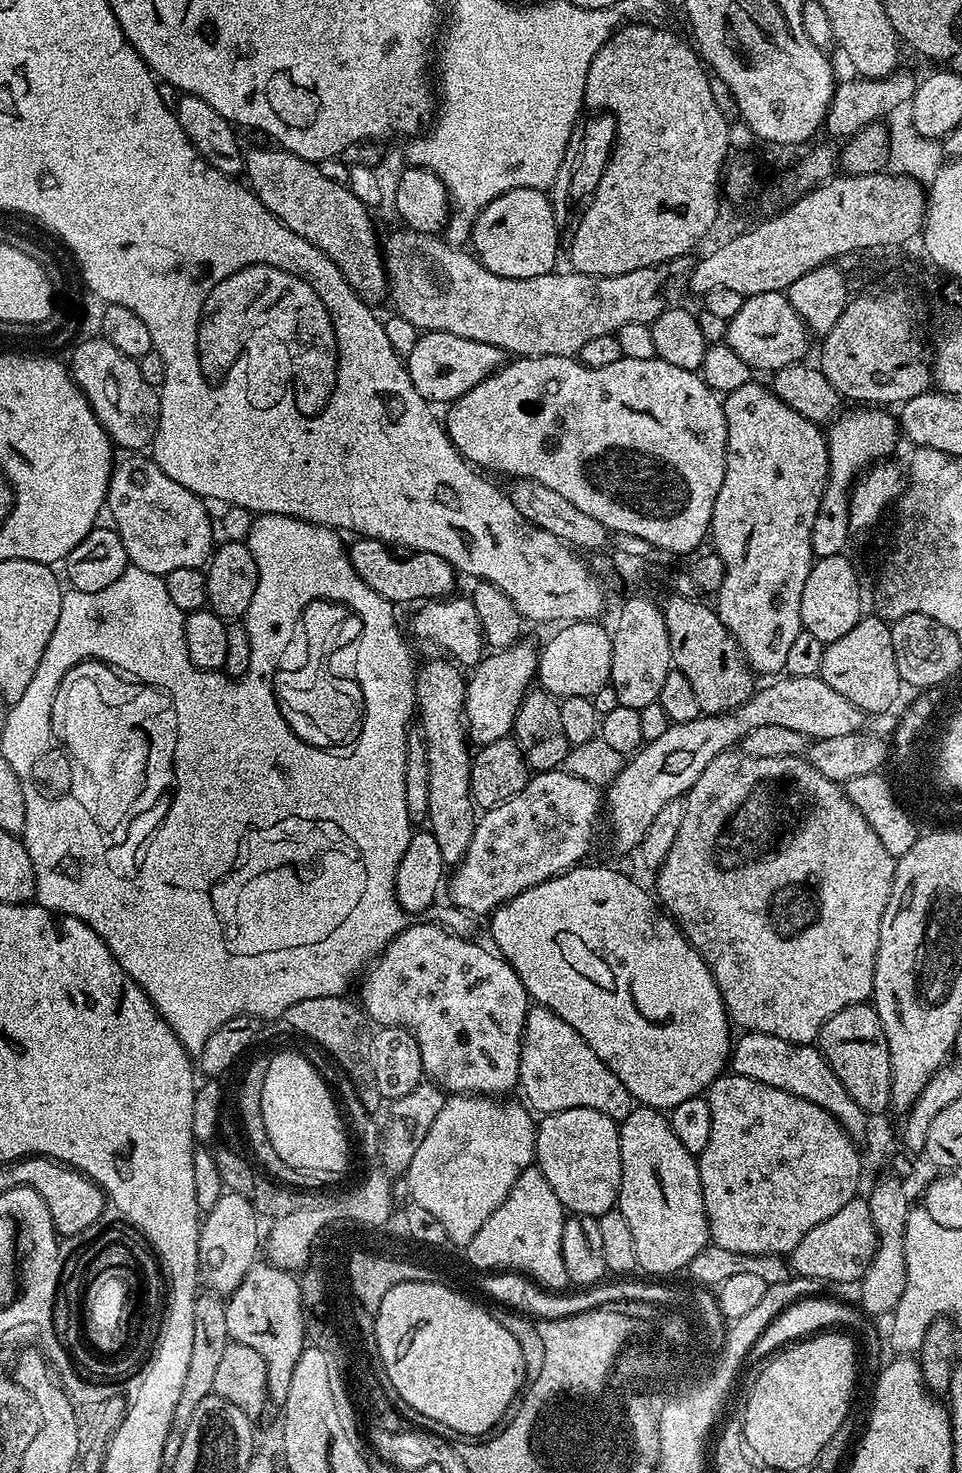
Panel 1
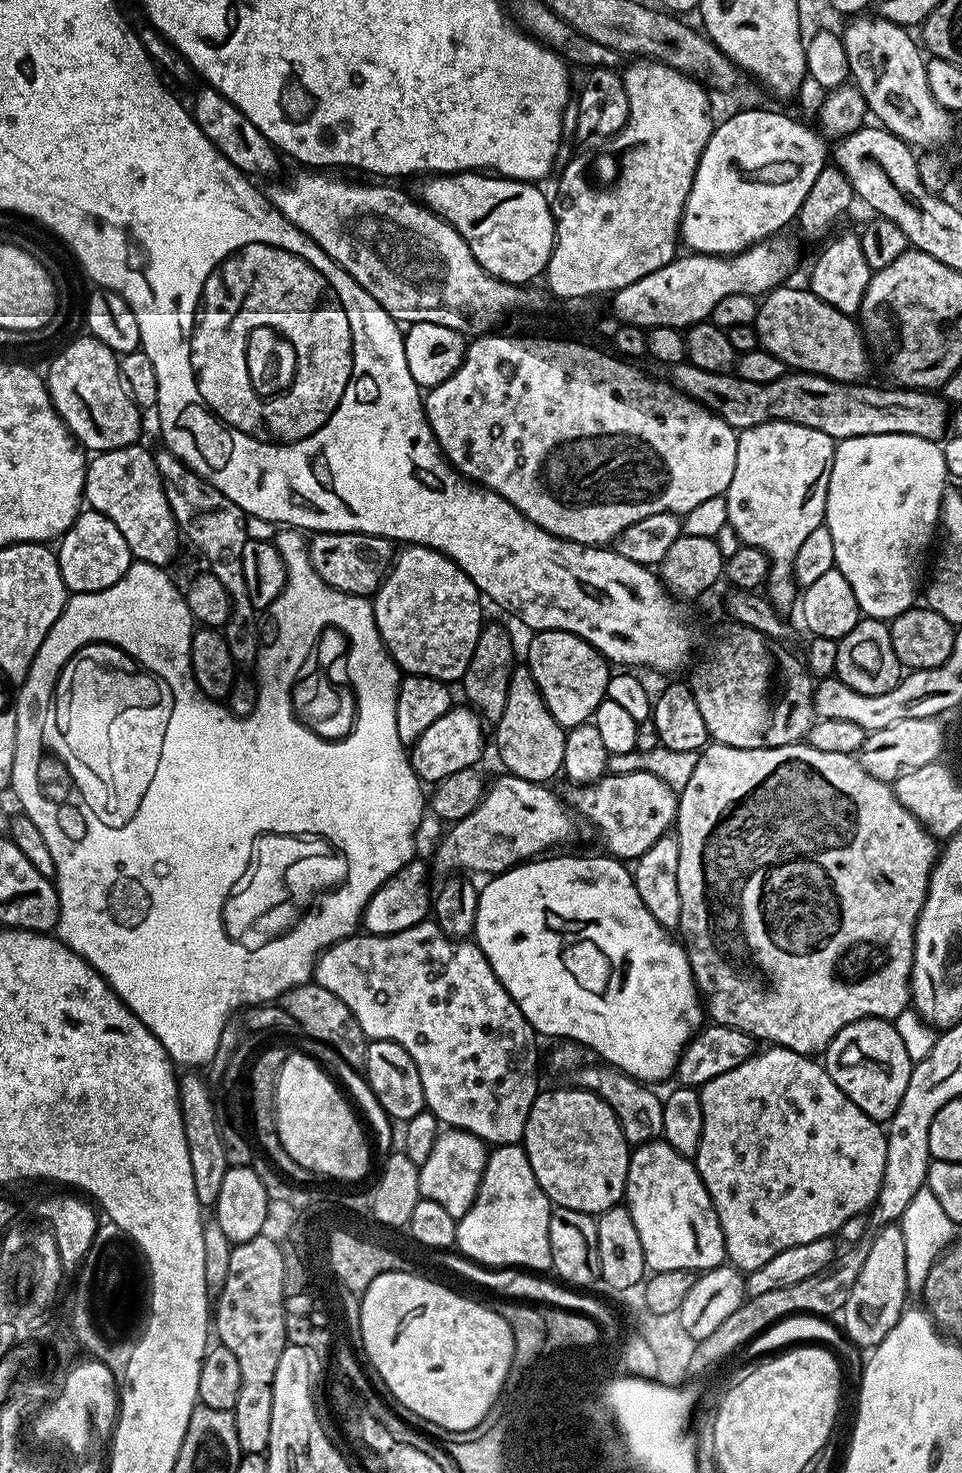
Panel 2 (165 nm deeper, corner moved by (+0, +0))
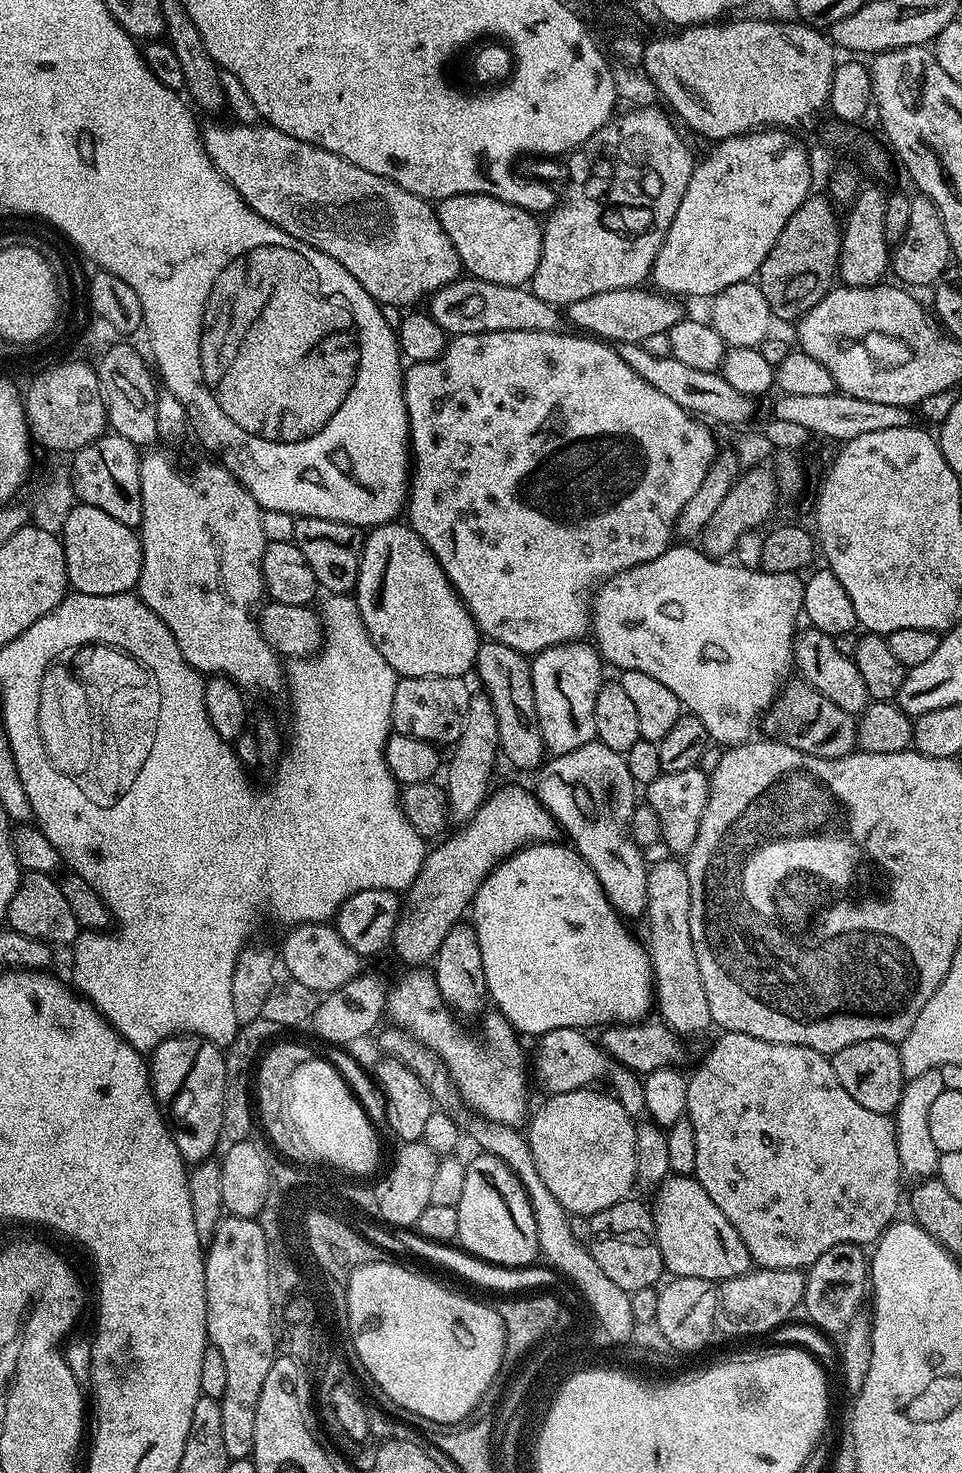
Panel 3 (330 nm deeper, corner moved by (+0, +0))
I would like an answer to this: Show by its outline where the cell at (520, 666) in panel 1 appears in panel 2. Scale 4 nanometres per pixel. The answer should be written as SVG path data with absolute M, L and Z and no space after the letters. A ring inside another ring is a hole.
M454 706L438 722L433 722L411 745L410 759L416 777L422 782L435 786L441 780L450 778L450 774L458 774L458 770L476 768L479 765L480 755L484 752L484 728L479 712L471 707ZM481 724L481 725L480 725ZM429 780L429 781L428 781Z

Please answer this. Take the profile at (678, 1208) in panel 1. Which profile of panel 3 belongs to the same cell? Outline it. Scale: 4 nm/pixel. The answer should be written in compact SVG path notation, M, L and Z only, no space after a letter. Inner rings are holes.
M669 1175L655 1189L656 1204L651 1205L652 1221L656 1227L658 1246L662 1250L664 1267L673 1277L702 1278L719 1282L738 1278L753 1267L752 1255L746 1250L746 1242L738 1238L734 1226L714 1206L714 1198L702 1190L692 1176Z

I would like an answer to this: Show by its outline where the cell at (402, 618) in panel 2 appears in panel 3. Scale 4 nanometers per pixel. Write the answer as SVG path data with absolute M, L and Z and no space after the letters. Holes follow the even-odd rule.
M393 522L391 524L380 524L365 535L364 548L360 551L360 568L356 571L354 599L358 610L362 614L362 622L370 634L374 646L378 650L378 654L382 654L382 658L386 658L386 662L390 662L390 666L396 671L397 677L413 676L414 678L426 678L427 676L459 676L464 678L473 671L476 655L482 643L482 633L476 627L472 615L468 613L468 608L464 604L463 598L457 594L454 586L446 578L446 574L442 570L440 563L434 558L434 554L424 545L422 538L417 532L408 527L407 523Z

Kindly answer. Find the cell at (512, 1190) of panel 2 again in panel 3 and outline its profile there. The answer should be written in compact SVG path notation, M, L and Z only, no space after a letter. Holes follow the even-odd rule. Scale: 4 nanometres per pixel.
M487 1154L465 1163L466 1178L462 1185L462 1198L458 1210L458 1240L468 1252L494 1265L509 1268L528 1266L537 1259L540 1247L534 1226L534 1214L522 1182L498 1158Z

